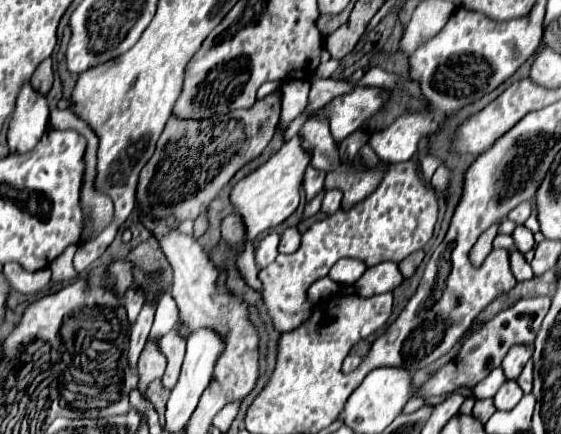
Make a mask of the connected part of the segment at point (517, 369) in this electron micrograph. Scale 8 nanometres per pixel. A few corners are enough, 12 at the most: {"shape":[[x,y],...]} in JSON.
{"shape":[[514,347],[502,361],[508,381],[518,379],[532,351]]}

